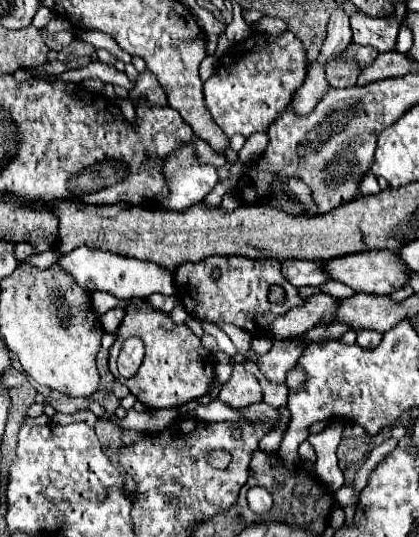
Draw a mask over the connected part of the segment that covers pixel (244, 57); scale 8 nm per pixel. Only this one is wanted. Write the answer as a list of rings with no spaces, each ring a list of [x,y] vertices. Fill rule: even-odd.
[[[254,32],[242,44],[234,46],[218,62],[214,76],[204,82],[206,108],[222,132],[232,138],[234,134],[252,136],[254,132],[266,132],[268,126],[284,112],[292,94],[302,86],[306,78],[306,60],[300,40],[292,32],[270,36],[266,32]]]

